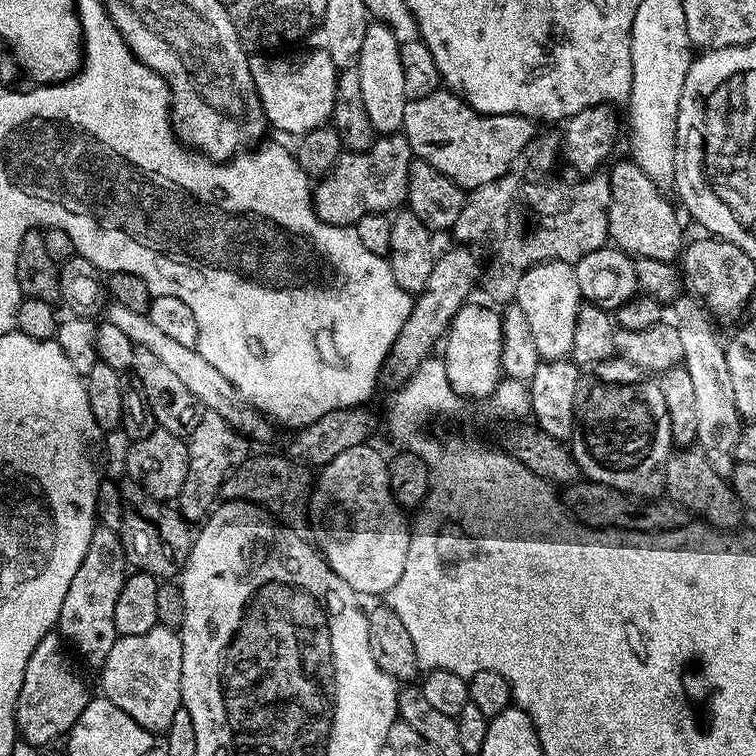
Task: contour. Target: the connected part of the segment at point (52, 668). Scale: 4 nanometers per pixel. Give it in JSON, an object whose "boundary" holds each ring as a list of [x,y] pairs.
{"boundary":[[[55,631],[48,632],[42,642],[34,646],[34,653],[26,664],[15,708],[17,733],[30,744],[47,746],[50,738],[68,733],[74,722],[78,722],[78,714],[86,710],[90,691],[84,685],[83,678],[76,673],[71,659],[73,657],[66,651],[65,641]]]}

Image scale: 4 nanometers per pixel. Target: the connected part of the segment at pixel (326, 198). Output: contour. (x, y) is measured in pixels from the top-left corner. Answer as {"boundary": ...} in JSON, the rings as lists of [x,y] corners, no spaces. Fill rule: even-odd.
{"boundary":[[[402,134],[381,135],[364,152],[341,151],[332,171],[315,185],[312,205],[318,218],[327,224],[347,228],[355,226],[366,214],[391,213],[407,201],[413,159],[410,142]]]}

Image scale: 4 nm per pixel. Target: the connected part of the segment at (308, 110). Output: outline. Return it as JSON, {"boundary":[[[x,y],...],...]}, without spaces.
{"boundary":[[[318,47],[311,51],[300,52],[297,56],[252,54],[248,58],[250,78],[254,78],[265,118],[273,129],[289,132],[293,138],[305,136],[315,128],[323,128],[332,119],[338,69],[330,54]]]}

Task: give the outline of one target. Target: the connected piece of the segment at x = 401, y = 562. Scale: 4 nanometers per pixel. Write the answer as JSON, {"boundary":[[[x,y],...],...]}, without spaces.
{"boundary":[[[371,443],[350,446],[350,450],[342,450],[338,458],[323,465],[315,477],[311,492],[308,493],[307,523],[312,523],[311,543],[324,561],[361,597],[383,597],[402,578],[402,570],[406,570],[406,554],[410,550],[410,520],[405,509],[397,504],[390,488],[390,474],[385,453],[372,448]]]}

